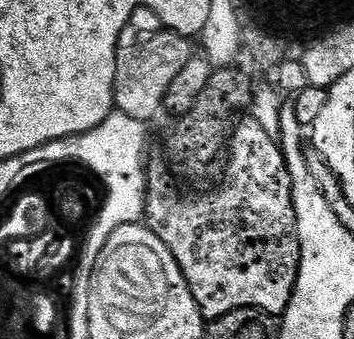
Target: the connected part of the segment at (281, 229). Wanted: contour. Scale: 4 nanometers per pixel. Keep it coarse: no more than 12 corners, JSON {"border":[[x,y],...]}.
{"border":[[235,124],[226,182],[145,170],[144,224],[207,322],[285,313],[300,271],[281,144]]}

